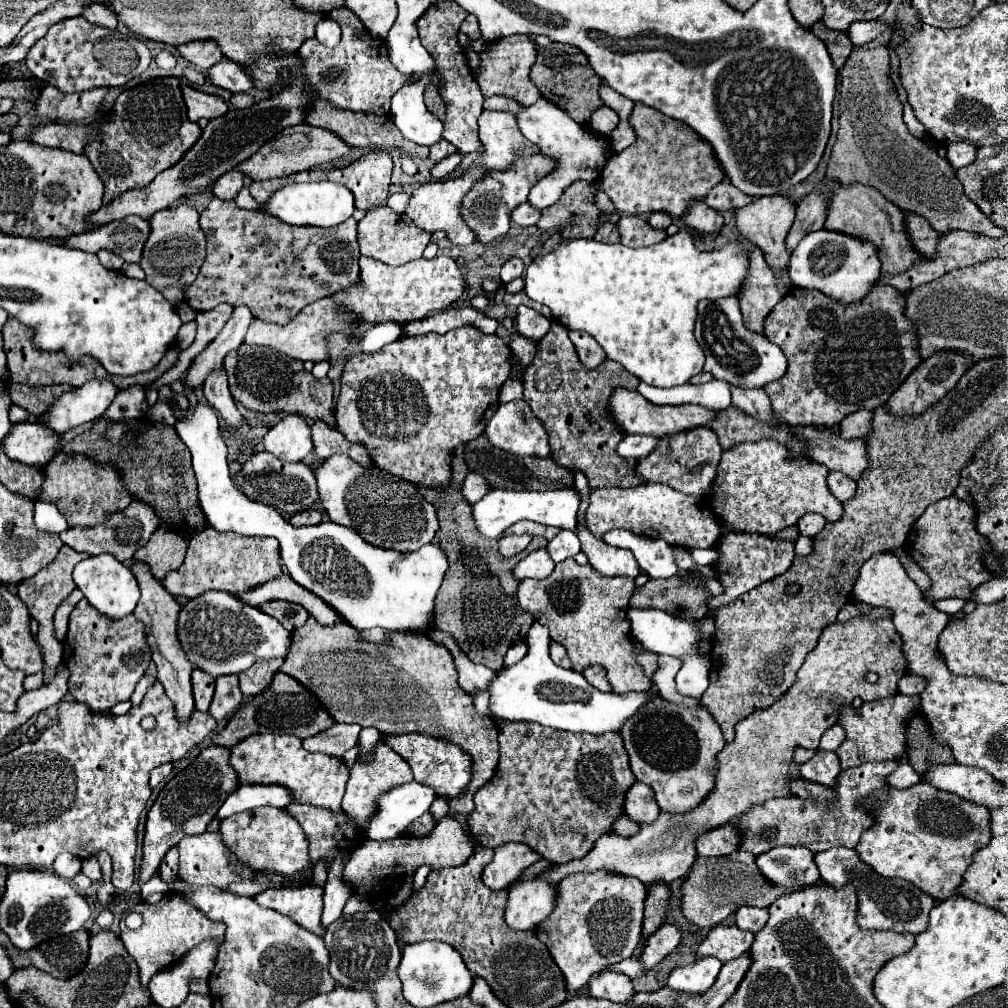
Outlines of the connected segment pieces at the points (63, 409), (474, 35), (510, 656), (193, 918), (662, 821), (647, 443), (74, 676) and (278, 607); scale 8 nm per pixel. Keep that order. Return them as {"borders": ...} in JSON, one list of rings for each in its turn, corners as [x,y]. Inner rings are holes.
{"borders":[[[[108,379],[88,381],[84,387],[78,387],[70,393],[64,393],[42,417],[56,433],[64,433],[74,425],[98,419],[116,395],[116,387]]],[[[468,15],[468,17],[464,19],[460,31],[462,31],[464,35],[468,35],[472,41],[474,41],[474,39],[482,39],[482,33],[480,33],[480,27],[478,27],[478,19],[476,19],[474,15]]],[[[520,641],[520,643],[516,643],[516,645],[512,645],[512,647],[508,649],[508,653],[506,653],[506,657],[504,657],[504,665],[510,667],[510,665],[518,663],[524,655],[526,655],[526,643]]],[[[166,893],[164,899],[160,903],[156,903],[156,905],[140,901],[128,913],[134,913],[134,911],[144,917],[144,923],[142,923],[140,929],[132,931],[132,929],[126,927],[124,919],[122,919],[122,923],[120,923],[120,929],[122,929],[120,939],[122,939],[124,947],[126,947],[126,951],[130,953],[130,957],[138,965],[142,987],[148,985],[150,977],[156,971],[170,967],[172,963],[176,963],[186,951],[190,951],[198,943],[208,941],[208,939],[216,939],[218,943],[224,943],[224,923],[210,921],[208,917],[204,917],[202,911],[198,911],[196,907],[186,903],[182,895]]],[[[860,613],[852,617],[850,621],[844,623],[830,623],[820,639],[814,651],[808,653],[804,665],[800,667],[796,675],[796,683],[776,701],[772,707],[766,707],[766,711],[754,711],[752,715],[744,717],[740,723],[736,723],[736,737],[732,743],[726,743],[726,747],[718,753],[718,773],[716,773],[716,787],[714,791],[696,807],[694,811],[682,813],[682,815],[670,815],[670,813],[660,813],[660,817],[654,823],[644,823],[640,827],[640,833],[634,837],[620,837],[620,835],[604,835],[602,839],[596,841],[594,849],[584,857],[584,859],[574,859],[564,865],[552,865],[548,871],[540,873],[540,877],[552,887],[556,887],[564,877],[576,875],[576,873],[592,873],[598,869],[604,869],[608,873],[618,873],[624,877],[636,877],[644,885],[652,883],[672,883],[674,879],[684,877],[694,859],[696,859],[696,849],[694,841],[696,835],[702,835],[714,827],[726,825],[732,817],[738,817],[746,813],[750,807],[756,803],[764,803],[772,797],[788,797],[790,789],[786,779],[788,777],[800,777],[800,765],[792,763],[794,749],[796,747],[818,747],[820,737],[826,729],[830,729],[836,723],[836,709],[840,703],[852,703],[854,697],[862,697],[862,701],[876,701],[884,697],[898,695],[898,681],[900,677],[906,675],[908,665],[906,657],[902,651],[904,641],[900,639],[900,633],[894,629],[892,617],[882,617],[882,619],[872,619],[870,613]],[[868,673],[876,673],[880,679],[878,683],[870,685],[866,681]]],[[[626,435],[622,439],[622,443],[618,443],[616,451],[624,459],[630,459],[630,457],[638,459],[638,457],[644,457],[650,451],[654,451],[656,443],[658,443],[658,439],[652,435]]],[[[86,599],[74,607],[64,639],[64,665],[70,671],[68,689],[76,701],[86,703],[96,713],[110,711],[116,703],[132,697],[148,663],[150,649],[144,641],[144,625],[134,615],[122,621],[108,621]]],[[[268,601],[264,607],[260,607],[264,613],[276,617],[288,631],[298,629],[300,625],[306,623],[308,611],[300,607],[298,603],[288,603],[288,601]]]]}

